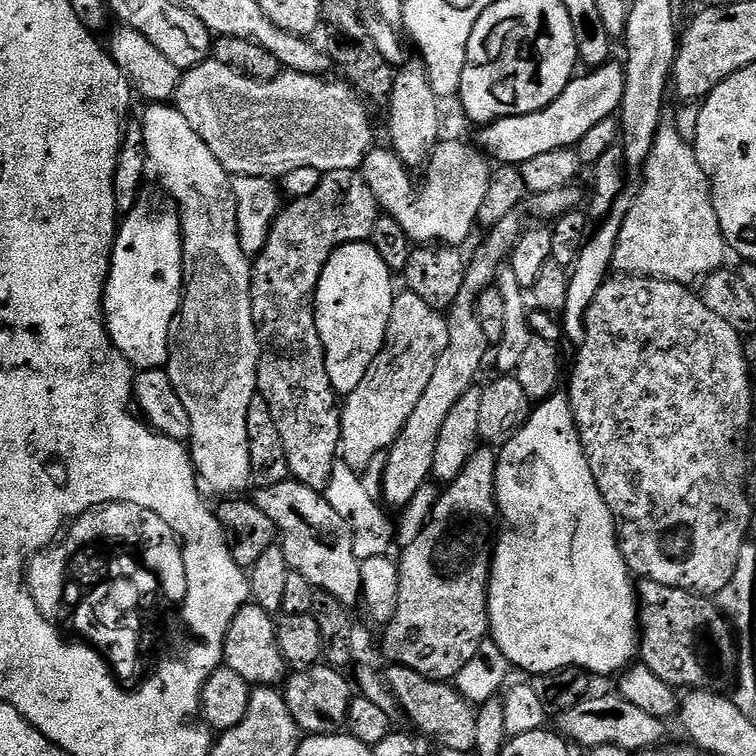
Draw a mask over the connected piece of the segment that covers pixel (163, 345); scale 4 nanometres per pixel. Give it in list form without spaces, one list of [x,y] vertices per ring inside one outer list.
[[[145,191],[136,201],[136,205],[123,217],[116,234],[116,245],[112,248],[112,268],[108,271],[108,285],[104,287],[104,319],[108,325],[108,333],[116,349],[132,363],[133,369],[136,370],[164,368],[167,365],[170,322],[174,322],[180,309],[180,298],[184,294],[184,235],[180,232],[180,207],[172,201],[167,192],[155,191]]]

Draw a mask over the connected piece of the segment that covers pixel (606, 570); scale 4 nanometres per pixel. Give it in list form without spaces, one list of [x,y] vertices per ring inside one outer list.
[[[557,394],[551,396],[549,400],[539,401],[533,407],[522,430],[518,430],[518,434],[511,436],[499,449],[496,462],[496,501],[500,507],[504,529],[499,533],[492,553],[492,575],[488,577],[488,626],[491,640],[498,646],[498,650],[502,650],[502,654],[506,654],[509,665],[513,669],[521,668],[524,672],[532,672],[533,677],[540,676],[544,672],[570,667],[585,668],[587,672],[597,677],[598,675],[615,677],[623,673],[637,659],[640,643],[634,576],[627,562],[624,561],[624,554],[620,549],[618,521],[612,515],[610,506],[606,506],[598,490],[598,482],[594,482],[594,474],[584,453],[574,422],[572,404],[568,401],[567,395]]]

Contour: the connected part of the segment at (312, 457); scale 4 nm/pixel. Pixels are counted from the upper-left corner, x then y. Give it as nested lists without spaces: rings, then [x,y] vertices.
[[[350,170],[323,173],[313,193],[288,203],[281,207],[280,215],[272,223],[266,246],[251,261],[252,309],[256,333],[260,339],[256,387],[259,395],[266,398],[270,414],[274,414],[274,426],[278,426],[278,434],[282,437],[291,479],[323,490],[328,487],[330,474],[338,463],[342,404],[332,388],[330,374],[326,374],[324,347],[316,325],[316,291],[326,262],[341,246],[359,244],[371,237],[378,205],[363,175],[359,171]]]

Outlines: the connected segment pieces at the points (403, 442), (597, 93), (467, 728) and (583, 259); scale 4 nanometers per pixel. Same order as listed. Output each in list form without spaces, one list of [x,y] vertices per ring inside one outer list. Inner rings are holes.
[[[519,211],[506,214],[502,222],[491,225],[488,237],[484,245],[476,252],[476,257],[467,261],[464,270],[464,281],[458,298],[447,309],[448,341],[446,350],[442,350],[442,358],[438,358],[438,366],[434,366],[434,375],[430,377],[430,383],[422,393],[422,399],[418,406],[414,406],[414,414],[406,418],[406,426],[402,426],[402,434],[392,443],[386,455],[386,470],[384,471],[384,494],[382,497],[385,505],[393,504],[396,510],[403,510],[415,492],[422,490],[429,483],[434,466],[434,450],[438,447],[438,434],[446,423],[446,417],[450,409],[466,390],[470,390],[477,383],[476,375],[484,364],[484,359],[489,359],[490,345],[486,334],[482,331],[482,325],[478,322],[476,313],[476,299],[485,290],[497,283],[498,273],[502,265],[509,259],[512,247],[521,234]]]
[[[609,62],[583,74],[569,82],[566,90],[562,90],[562,94],[558,94],[550,106],[525,116],[504,116],[491,124],[483,125],[477,131],[480,133],[474,137],[480,151],[500,164],[519,166],[530,162],[530,158],[538,158],[538,154],[550,154],[550,150],[575,149],[580,140],[586,138],[590,126],[598,126],[598,122],[619,113],[626,90],[623,63]]]
[[[392,664],[389,669],[386,683],[396,698],[399,711],[408,715],[409,722],[413,724],[411,727],[421,737],[429,736],[452,752],[471,753],[477,741],[478,718],[474,705],[451,683],[428,680],[418,674],[418,670],[410,670],[401,664]]]
[[[625,190],[614,202],[614,206],[608,215],[599,221],[600,229],[593,231],[589,235],[586,246],[582,254],[572,265],[569,275],[569,290],[566,295],[566,306],[562,311],[562,332],[565,337],[573,340],[573,345],[579,346],[584,341],[584,315],[586,310],[590,310],[590,302],[594,302],[594,294],[609,279],[613,271],[612,259],[614,250],[618,246],[618,234],[622,230],[622,222],[630,210],[634,196],[631,191]]]

